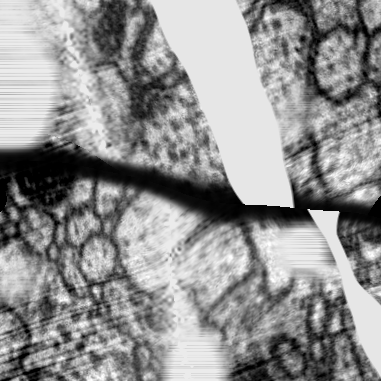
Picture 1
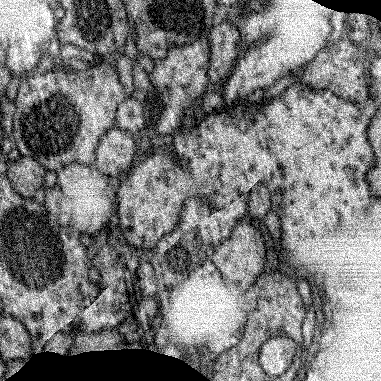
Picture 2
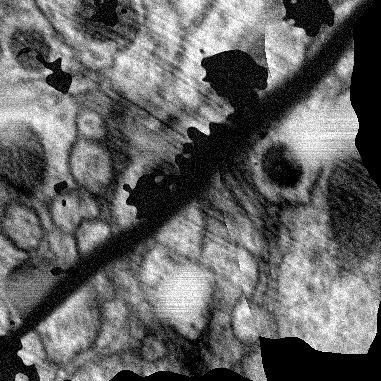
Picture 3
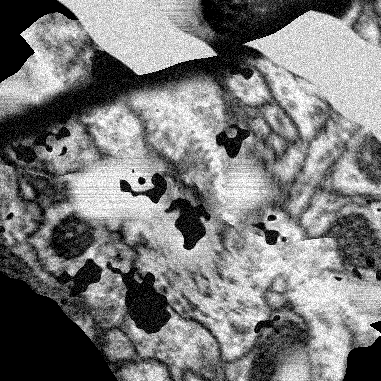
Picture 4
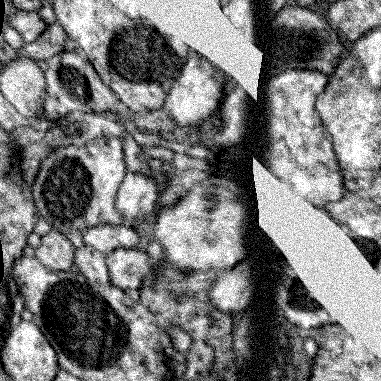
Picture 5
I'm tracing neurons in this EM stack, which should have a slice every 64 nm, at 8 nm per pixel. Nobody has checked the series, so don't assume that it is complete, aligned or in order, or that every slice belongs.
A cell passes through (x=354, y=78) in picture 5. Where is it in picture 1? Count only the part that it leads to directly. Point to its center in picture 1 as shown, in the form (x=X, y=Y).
(x=358, y=146)

